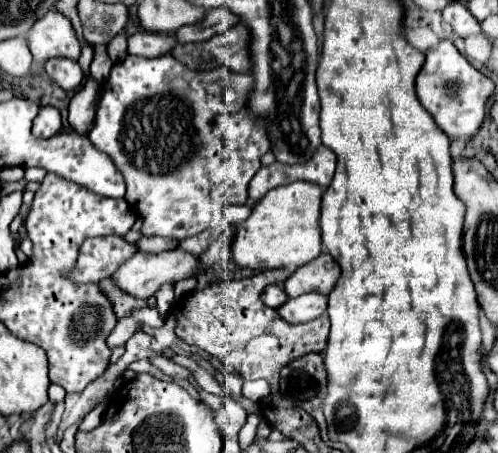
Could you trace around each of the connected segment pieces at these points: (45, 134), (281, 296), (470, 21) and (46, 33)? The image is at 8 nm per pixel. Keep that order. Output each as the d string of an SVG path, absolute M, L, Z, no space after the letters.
M42 107L40 113L36 115L34 119L34 127L32 127L32 133L36 137L42 137L42 139L48 139L56 133L60 133L62 129L62 119L60 119L60 111L56 107Z
M268 285L268 287L264 289L264 293L260 295L260 299L262 299L268 307L276 309L276 307L280 307L288 297L286 297L286 293L282 291L280 285Z
M450 1L444 11L442 11L442 19L446 23L452 25L452 29L460 35L460 37L468 37L468 35L476 35L482 33L480 23L472 17L472 13L468 13L468 7L460 1Z
M48 11L42 19L38 19L26 33L26 41L34 61L48 61L52 57L80 57L76 33L70 21L58 11Z

